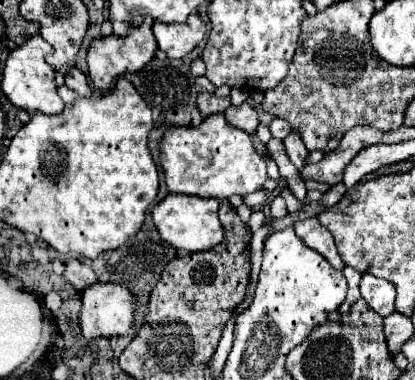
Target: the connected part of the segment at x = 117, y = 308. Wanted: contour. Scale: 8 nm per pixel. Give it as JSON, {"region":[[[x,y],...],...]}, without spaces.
{"region":[[[95,283],[87,287],[81,293],[83,309],[79,315],[79,325],[81,325],[81,335],[87,339],[93,337],[113,337],[113,335],[127,335],[129,329],[135,323],[135,313],[137,313],[137,297],[133,291],[129,291],[123,285],[117,283]]]}

